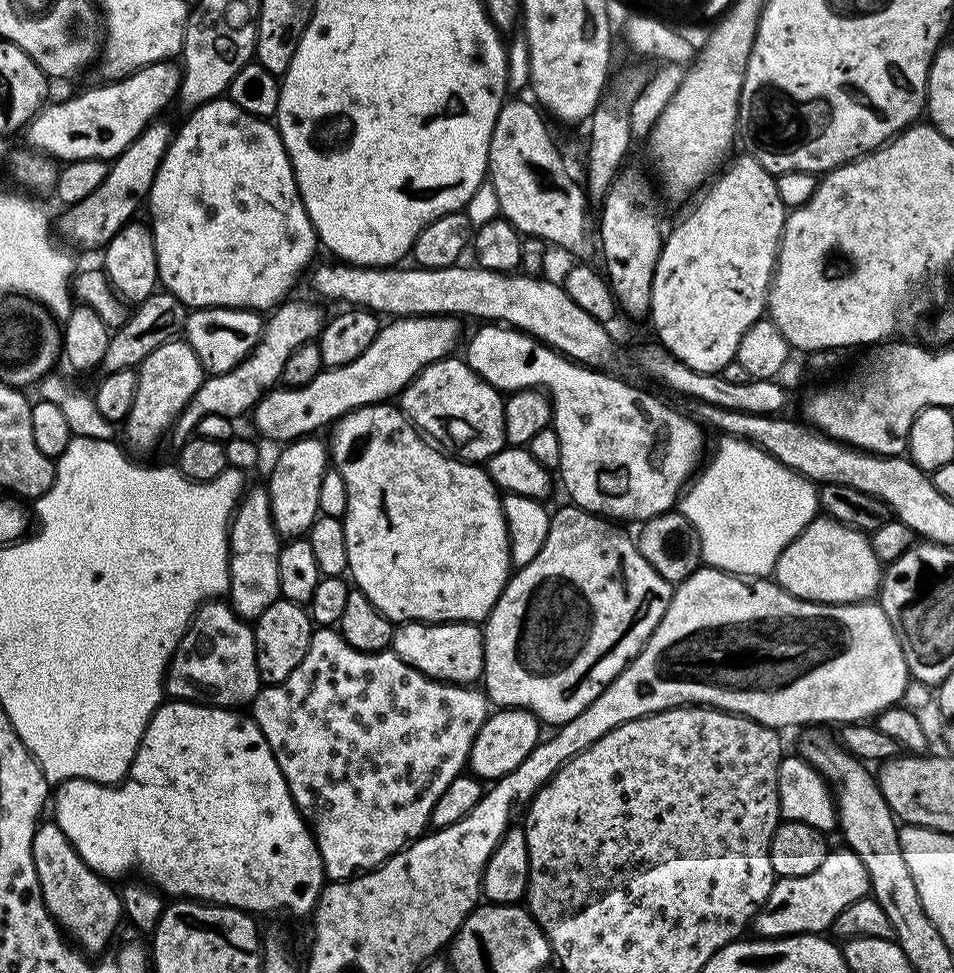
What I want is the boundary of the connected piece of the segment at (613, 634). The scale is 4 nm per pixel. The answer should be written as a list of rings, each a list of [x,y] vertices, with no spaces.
[[[567,506],[560,508],[557,512],[551,513],[552,521],[550,530],[546,534],[546,542],[542,550],[538,550],[538,558],[530,562],[526,567],[519,569],[509,579],[504,592],[498,598],[498,602],[492,608],[486,623],[483,625],[484,634],[484,675],[482,677],[482,688],[489,701],[500,708],[525,708],[526,711],[534,713],[545,725],[559,726],[578,718],[582,710],[586,710],[618,678],[618,674],[629,664],[641,650],[644,649],[644,643],[650,638],[650,634],[658,626],[662,614],[666,614],[666,606],[670,606],[673,585],[668,583],[646,558],[636,548],[636,541],[631,535],[627,536],[620,527],[611,519],[605,518],[597,513],[588,512],[584,508]]]

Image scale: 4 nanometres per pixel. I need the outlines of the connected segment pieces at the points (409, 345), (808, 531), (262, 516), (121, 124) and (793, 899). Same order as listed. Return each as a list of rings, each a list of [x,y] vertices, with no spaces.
[[[406,316],[385,323],[374,338],[374,342],[370,342],[370,346],[366,346],[366,350],[358,354],[354,362],[337,368],[325,367],[301,388],[277,386],[261,397],[254,407],[257,430],[268,440],[291,442],[311,437],[319,433],[316,432],[319,428],[327,429],[341,416],[354,411],[355,408],[365,408],[367,404],[379,404],[399,397],[408,383],[428,364],[434,363],[435,360],[443,360],[451,353],[448,351],[460,340],[460,324],[461,321],[454,316]]]
[[[823,514],[809,522],[802,534],[798,534],[798,538],[794,538],[794,542],[782,550],[774,569],[775,583],[781,588],[799,600],[814,600],[818,604],[858,604],[871,601],[877,595],[881,579],[882,562],[874,554],[871,539],[863,531],[839,524]]]
[[[249,487],[241,495],[240,503],[232,514],[228,525],[228,590],[227,599],[230,601],[236,615],[249,622],[255,622],[274,602],[281,599],[280,583],[278,582],[278,558],[282,547],[282,538],[277,534],[276,527],[270,514],[270,498],[267,487]]]
[[[172,62],[147,64],[145,68],[137,68],[135,72],[108,82],[112,84],[100,84],[69,100],[49,103],[28,123],[26,135],[33,144],[29,145],[37,153],[60,162],[86,158],[115,160],[130,142],[134,142],[134,138],[138,138],[138,134],[142,134],[142,130],[159,117],[156,115],[171,100],[173,103],[177,99],[182,72],[174,65]]]
[[[847,846],[829,850],[822,866],[814,870],[814,874],[802,874],[802,878],[779,877],[766,902],[756,912],[754,932],[757,937],[766,940],[777,940],[783,936],[807,936],[824,934],[831,929],[834,918],[850,906],[850,902],[858,902],[858,898],[869,895],[868,875],[862,858],[854,854]]]

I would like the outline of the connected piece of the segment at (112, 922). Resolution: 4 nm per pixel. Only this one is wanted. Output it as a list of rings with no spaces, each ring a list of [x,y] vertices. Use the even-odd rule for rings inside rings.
[[[41,823],[37,827],[36,836],[32,840],[32,857],[40,893],[53,920],[71,939],[72,936],[76,939],[74,944],[77,949],[88,954],[103,953],[109,947],[113,939],[111,936],[115,934],[120,920],[122,924],[125,919],[119,891],[115,887],[112,889],[105,877],[88,869],[66,834],[62,834],[55,823]]]

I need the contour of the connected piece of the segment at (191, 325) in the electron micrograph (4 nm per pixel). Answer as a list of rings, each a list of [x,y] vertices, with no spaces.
[[[198,308],[184,317],[183,339],[198,354],[198,362],[208,376],[234,370],[254,350],[260,341],[262,316],[251,308]]]

